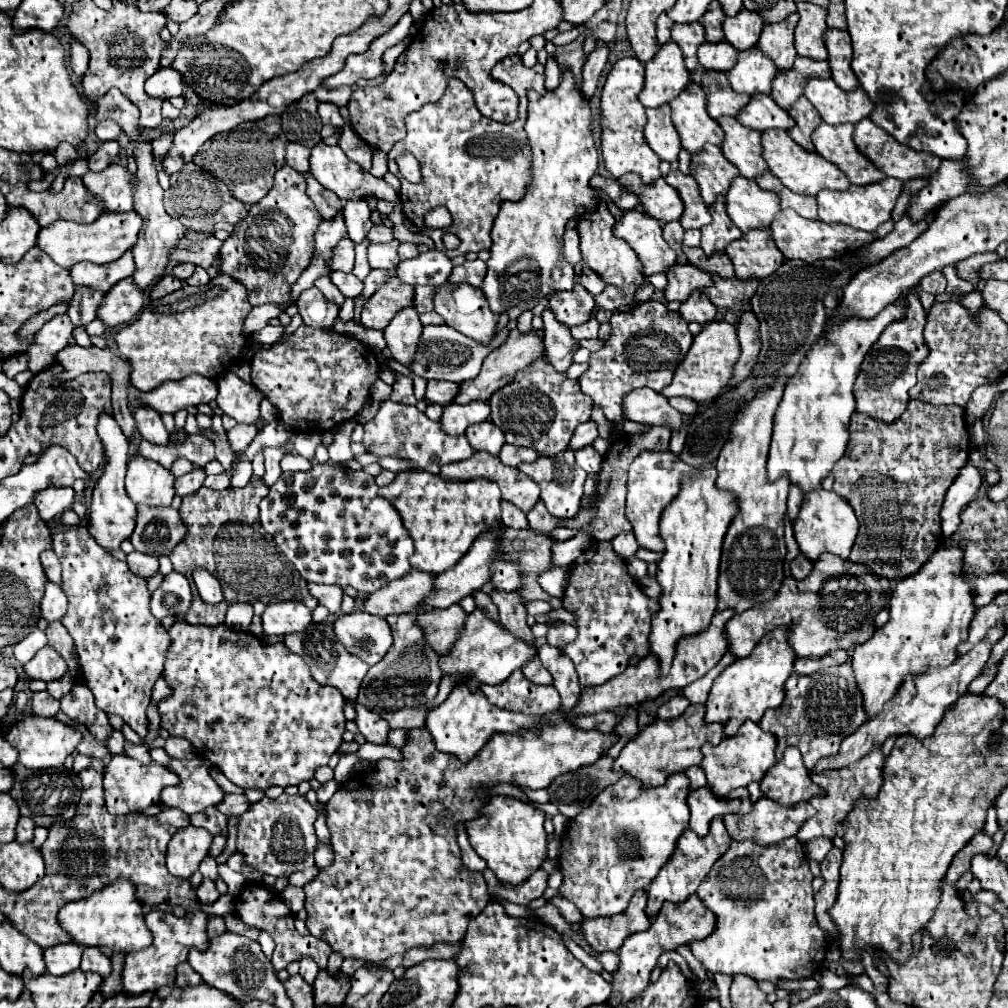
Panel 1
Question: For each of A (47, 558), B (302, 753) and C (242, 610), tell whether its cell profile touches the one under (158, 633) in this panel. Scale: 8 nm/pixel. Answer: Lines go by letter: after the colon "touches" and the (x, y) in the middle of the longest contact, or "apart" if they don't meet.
A: touches (60, 564)
B: touches (166, 651)
C: apart

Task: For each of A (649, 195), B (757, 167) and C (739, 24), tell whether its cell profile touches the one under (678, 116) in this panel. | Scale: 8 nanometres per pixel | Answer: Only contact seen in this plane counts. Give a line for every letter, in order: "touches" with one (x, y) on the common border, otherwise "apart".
A: apart
B: touches (722, 130)
C: apart

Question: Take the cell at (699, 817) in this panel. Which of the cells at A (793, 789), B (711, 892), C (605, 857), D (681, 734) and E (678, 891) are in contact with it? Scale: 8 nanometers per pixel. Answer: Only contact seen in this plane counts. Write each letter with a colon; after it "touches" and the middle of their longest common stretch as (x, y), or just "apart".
A: apart
B: apart
C: touches (688, 808)
D: apart
E: touches (708, 827)

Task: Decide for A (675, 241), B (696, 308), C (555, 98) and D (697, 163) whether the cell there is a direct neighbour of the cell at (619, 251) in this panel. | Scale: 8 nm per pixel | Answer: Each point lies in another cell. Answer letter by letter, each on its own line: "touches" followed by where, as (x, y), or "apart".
A: apart
B: apart
C: touches (588, 211)
D: apart

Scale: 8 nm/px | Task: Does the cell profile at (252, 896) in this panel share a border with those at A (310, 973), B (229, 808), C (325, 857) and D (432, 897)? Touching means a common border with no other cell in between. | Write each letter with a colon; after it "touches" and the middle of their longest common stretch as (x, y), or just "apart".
A: touches (312, 960)
B: apart
C: apart
D: touches (322, 940)

